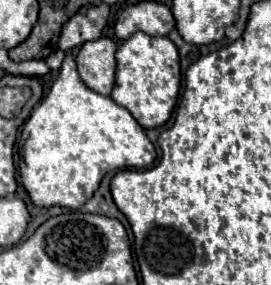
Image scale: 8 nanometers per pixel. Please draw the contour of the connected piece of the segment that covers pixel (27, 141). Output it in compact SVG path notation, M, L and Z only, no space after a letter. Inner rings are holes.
M66 53L58 79L54 81L50 93L34 107L30 119L24 123L20 133L22 159L18 163L22 185L28 191L36 207L82 207L98 189L102 177L116 169L146 169L156 159L156 149L146 137L144 129L136 119L110 97L90 91L78 77L74 55Z

